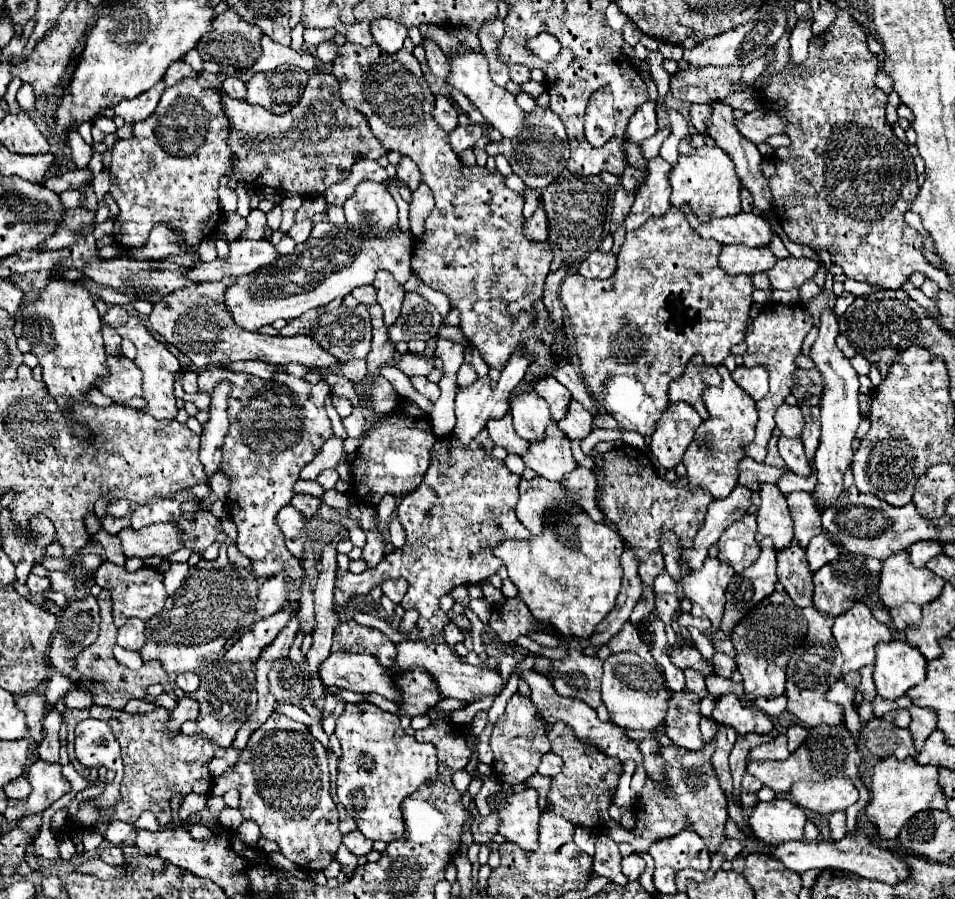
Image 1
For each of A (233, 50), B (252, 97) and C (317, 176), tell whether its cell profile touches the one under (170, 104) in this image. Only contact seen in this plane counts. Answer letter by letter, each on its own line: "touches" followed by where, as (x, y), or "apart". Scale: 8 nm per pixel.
A: apart
B: apart
C: touches (229, 134)

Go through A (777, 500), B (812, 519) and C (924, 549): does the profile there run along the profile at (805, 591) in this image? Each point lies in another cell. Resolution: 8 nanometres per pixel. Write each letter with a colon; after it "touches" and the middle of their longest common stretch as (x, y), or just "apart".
A: touches (786, 547)
B: touches (798, 544)
C: apart

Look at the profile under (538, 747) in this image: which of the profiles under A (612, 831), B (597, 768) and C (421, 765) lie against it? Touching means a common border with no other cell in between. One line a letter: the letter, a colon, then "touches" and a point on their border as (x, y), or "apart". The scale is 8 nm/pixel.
A: apart
B: touches (548, 740)
C: apart

